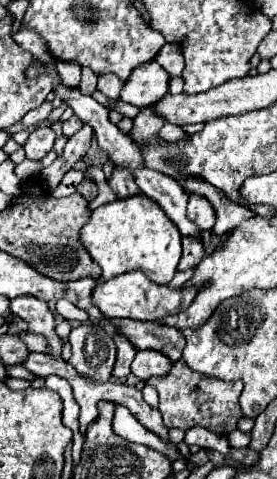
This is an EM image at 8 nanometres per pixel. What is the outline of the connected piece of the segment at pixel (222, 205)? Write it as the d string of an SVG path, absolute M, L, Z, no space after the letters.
M188 179L182 183L182 187L188 193L198 193L198 195L206 197L212 203L212 207L216 209L216 217L218 217L216 219L216 235L226 235L226 233L234 231L234 227L240 225L240 219L254 217L252 211L228 201L226 195L222 195L222 191L218 191L214 185L206 183L202 179Z

